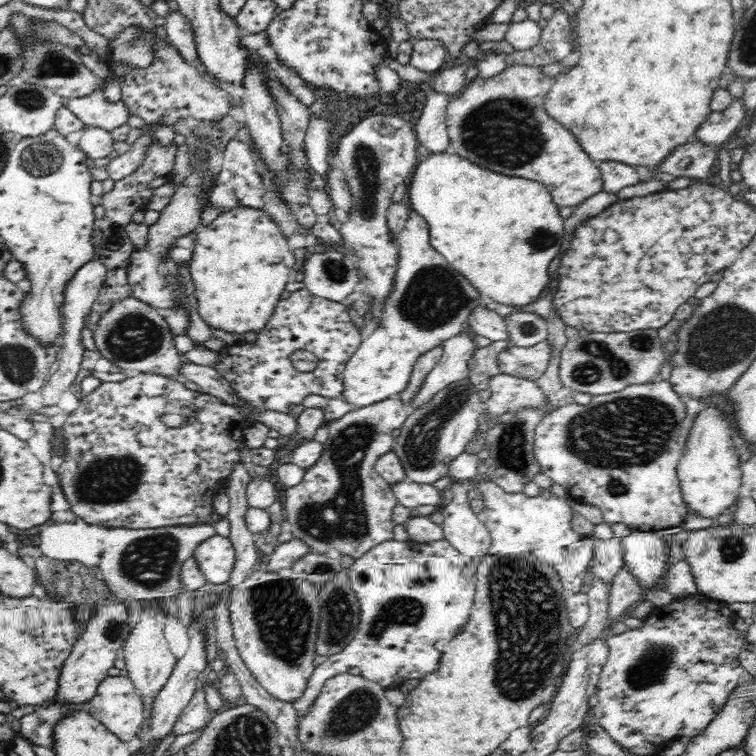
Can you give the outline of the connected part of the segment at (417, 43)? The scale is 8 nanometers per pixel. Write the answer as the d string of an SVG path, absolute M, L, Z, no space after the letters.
M438 39L413 40L413 52L409 64L426 73L439 72L444 66L446 47Z

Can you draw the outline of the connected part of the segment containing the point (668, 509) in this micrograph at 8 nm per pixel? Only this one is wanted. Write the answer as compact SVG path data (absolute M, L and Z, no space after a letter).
M656 380L653 383L628 385L621 392L592 397L592 401L587 406L580 406L570 400L566 407L544 415L535 430L534 457L536 457L536 462L540 463L541 472L549 476L554 483L564 486L573 500L580 503L583 502L584 504L592 504L592 506L600 508L604 522L608 524L624 522L632 531L642 532L674 528L674 526L681 526L682 522L686 520L686 514L689 512L687 504L685 504L684 499L681 497L680 481L677 477L678 462L680 462L683 454L683 447L678 442L684 438L686 423L686 406L680 400L680 397L676 395L674 388L672 388L668 380Z

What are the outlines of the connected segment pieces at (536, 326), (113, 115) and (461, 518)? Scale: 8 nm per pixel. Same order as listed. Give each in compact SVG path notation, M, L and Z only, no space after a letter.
M514 312L504 321L509 333L508 346L529 347L547 340L547 322L536 313Z
M104 83L94 94L84 98L68 98L65 106L85 125L100 127L111 131L128 122L133 114L128 111L124 101L109 102L104 97Z
M456 480L449 487L453 498L440 511L444 539L460 554L479 559L490 554L492 538L481 515L475 514L468 503L468 485Z

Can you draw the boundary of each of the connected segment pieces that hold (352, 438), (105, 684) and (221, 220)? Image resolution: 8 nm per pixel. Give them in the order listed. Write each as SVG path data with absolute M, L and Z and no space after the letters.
M395 396L364 408L353 409L327 426L329 439L323 444L324 452L313 465L305 469L300 484L287 488L284 500L284 514L292 534L306 542L312 552L324 554L330 548L336 548L342 555L356 559L378 544L394 540L392 513L399 502L391 485L377 473L375 462L379 456L392 450L395 442L392 430L400 428L411 411L410 406L404 405L402 399Z
M108 675L104 678L90 703L97 711L100 722L124 742L137 736L148 717L132 679L126 676Z
M240 206L221 212L208 226L200 227L193 238L195 245L189 262L190 276L198 299L198 314L204 323L211 329L223 330L228 334L260 333L273 316L288 278L295 269L295 258L288 249L288 240L279 225L266 216L262 209Z

